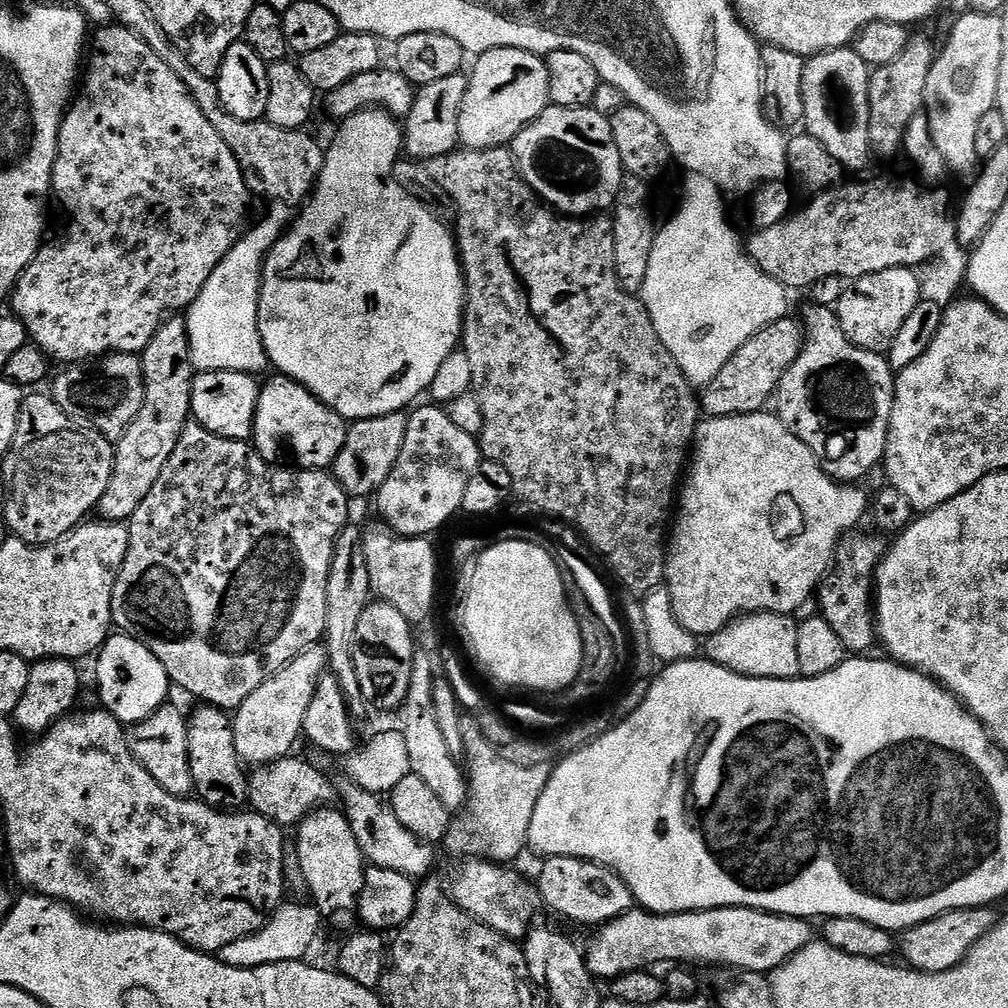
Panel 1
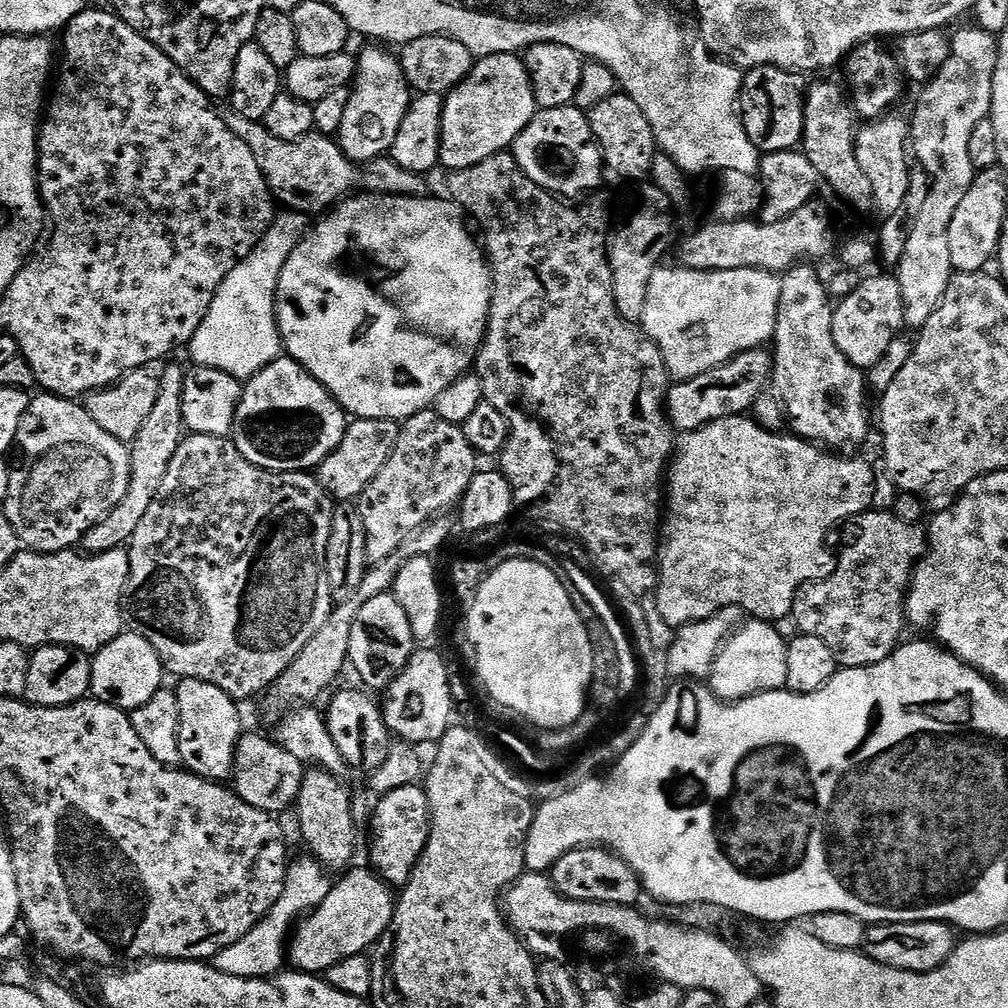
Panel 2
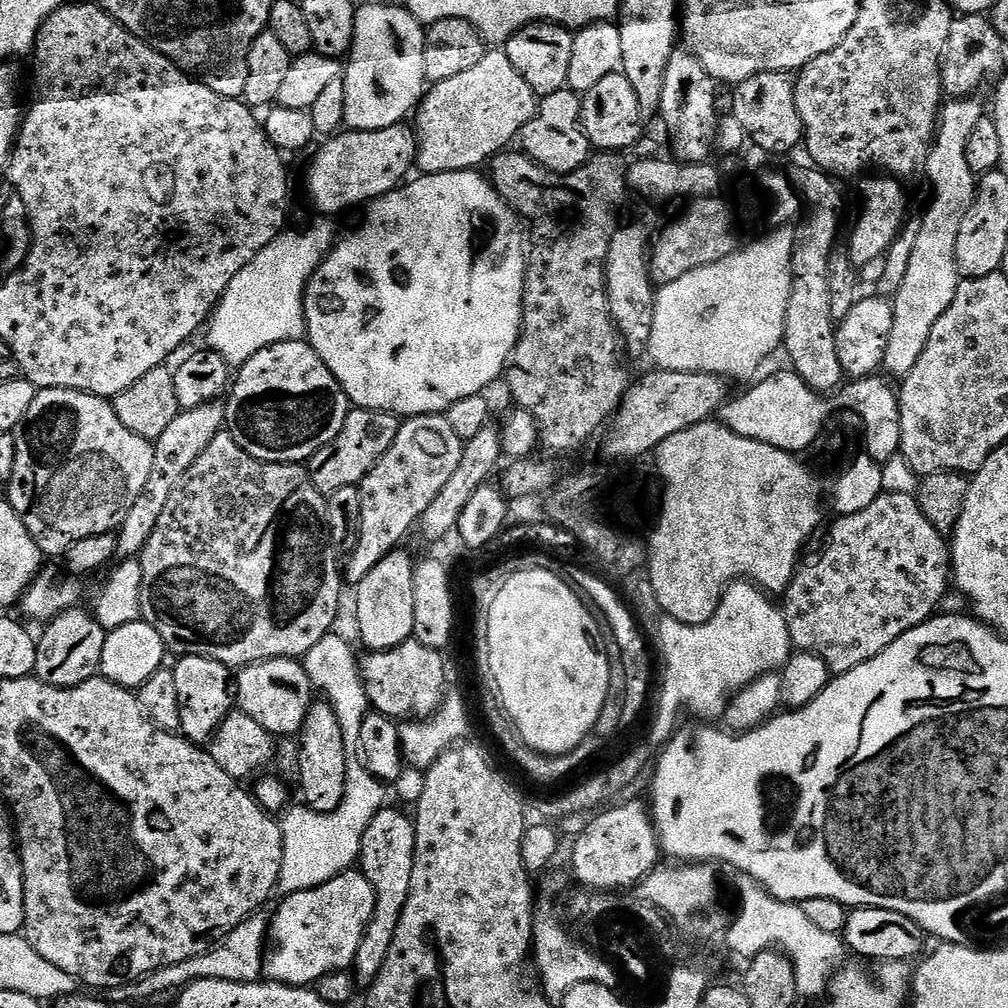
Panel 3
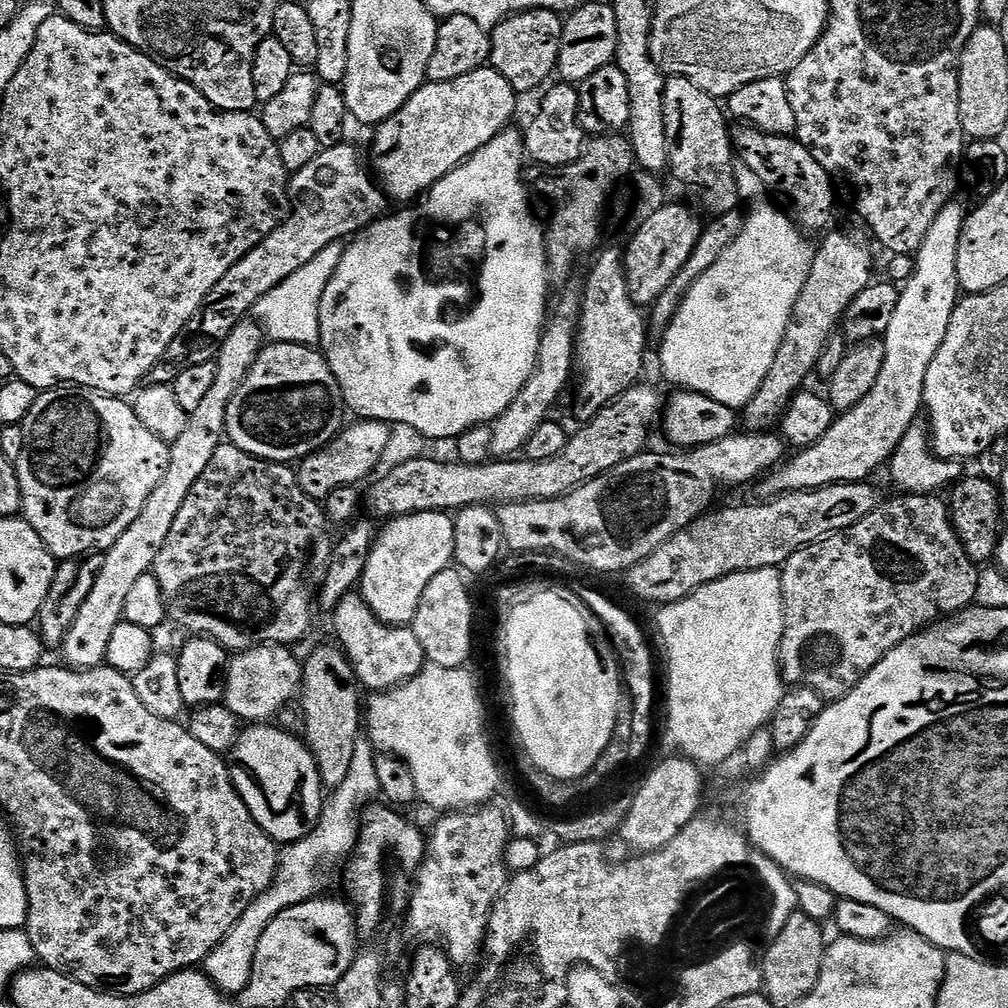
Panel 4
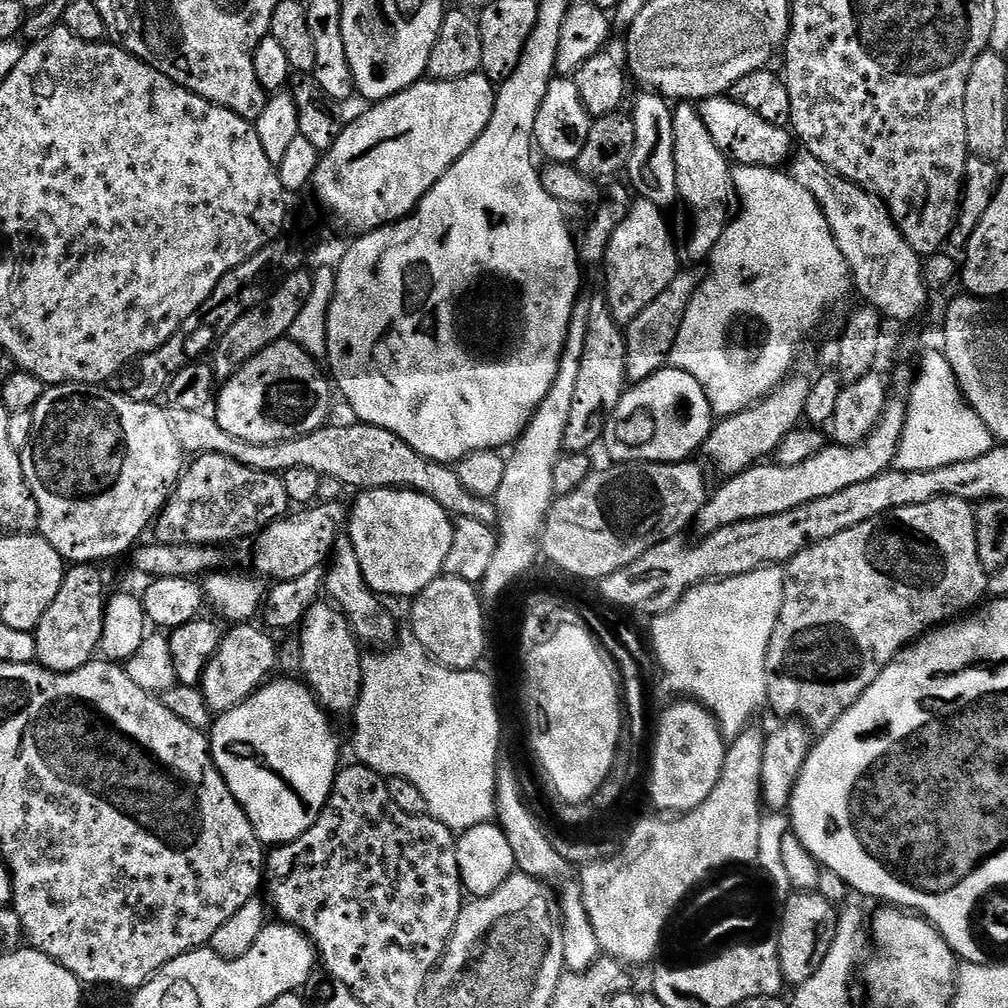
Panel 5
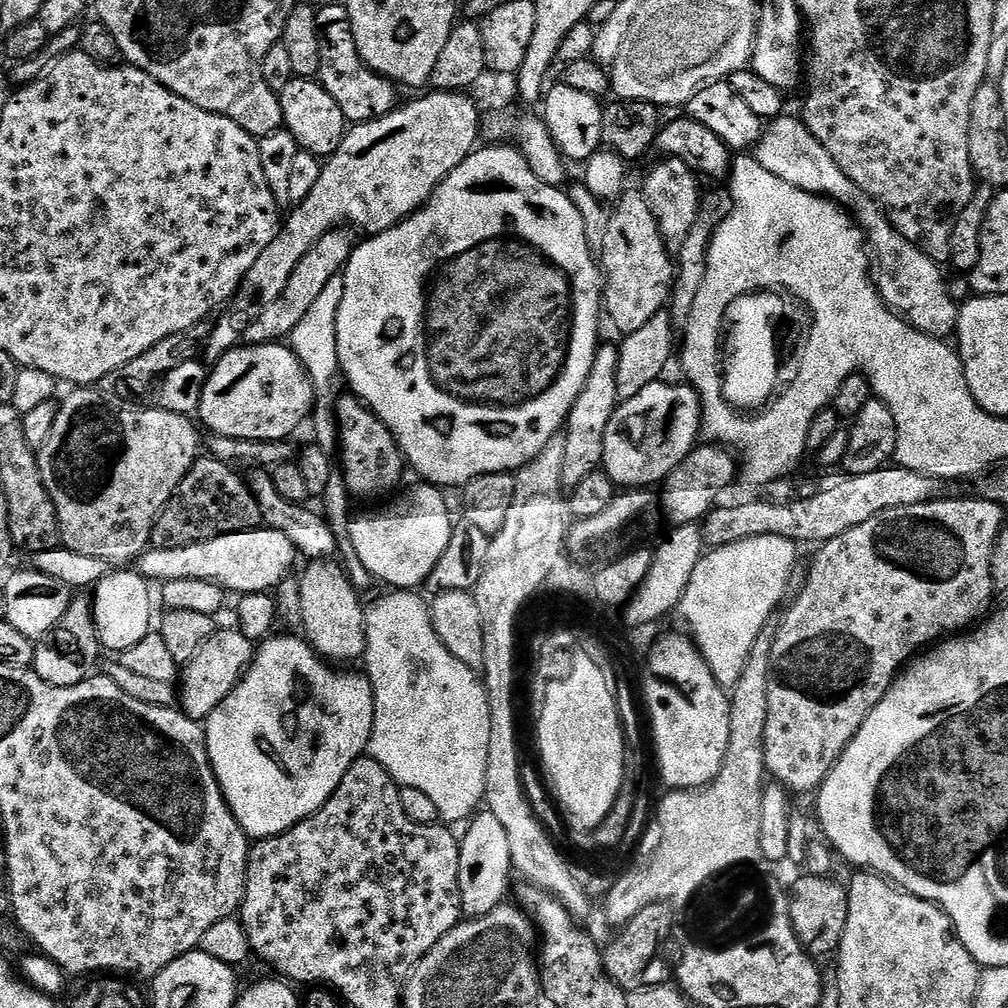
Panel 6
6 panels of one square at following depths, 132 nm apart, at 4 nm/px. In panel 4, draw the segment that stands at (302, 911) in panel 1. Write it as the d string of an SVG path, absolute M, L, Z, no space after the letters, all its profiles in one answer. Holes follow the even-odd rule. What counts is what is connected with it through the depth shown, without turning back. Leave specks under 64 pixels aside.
M362 738L354 746L354 758L350 762L350 774L346 774L346 782L331 789L330 795L325 799L320 820L310 830L310 834L306 834L306 838L293 844L285 844L279 849L276 857L276 873L270 887L254 902L250 902L250 906L246 906L242 918L234 922L226 938L222 938L222 942L218 942L218 946L214 946L214 950L210 950L210 954L205 958L202 971L208 981L219 988L221 993L238 994L248 985L250 974L254 970L254 954L258 950L258 942L266 926L270 926L270 922L274 922L274 918L278 918L282 910L290 906L298 906L313 899L319 893L316 891L320 888L320 879L324 876L324 867L327 864L340 859L343 861L353 855L358 825L362 820L362 809L366 802L373 799L372 795L375 797L379 793L379 790L376 756L372 742Z

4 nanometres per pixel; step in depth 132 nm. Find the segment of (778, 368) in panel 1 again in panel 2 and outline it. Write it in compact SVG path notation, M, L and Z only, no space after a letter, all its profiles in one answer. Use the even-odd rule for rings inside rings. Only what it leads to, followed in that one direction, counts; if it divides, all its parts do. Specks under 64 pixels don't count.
M767 347L750 348L739 352L724 364L714 366L688 380L676 380L669 387L666 397L668 421L677 433L698 430L703 424L714 422L727 416L742 416L751 413L756 406L756 399L765 395L772 380L772 362L774 356Z

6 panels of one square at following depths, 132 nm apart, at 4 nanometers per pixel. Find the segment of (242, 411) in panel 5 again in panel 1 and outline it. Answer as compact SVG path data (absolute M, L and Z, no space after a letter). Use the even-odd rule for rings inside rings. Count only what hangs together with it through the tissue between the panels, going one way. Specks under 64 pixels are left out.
M279 374L273 375L273 377L273 380L263 381L258 406L254 414L251 443L260 453L260 457L268 461L269 464L295 466L297 469L327 469L342 450L348 437L349 425L344 417L333 412L331 408L327 408L310 389L304 388L296 380Z

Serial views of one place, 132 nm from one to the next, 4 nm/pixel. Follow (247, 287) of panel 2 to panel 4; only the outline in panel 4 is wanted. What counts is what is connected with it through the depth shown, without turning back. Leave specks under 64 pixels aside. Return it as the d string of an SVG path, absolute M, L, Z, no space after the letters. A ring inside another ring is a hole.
M336 240L326 250L320 251L315 258L310 258L302 270L290 274L270 294L263 296L254 305L254 319L260 325L265 337L277 344L307 344L316 346L320 343L320 303L322 294L330 282L330 278L338 270L338 262L342 262L345 241Z

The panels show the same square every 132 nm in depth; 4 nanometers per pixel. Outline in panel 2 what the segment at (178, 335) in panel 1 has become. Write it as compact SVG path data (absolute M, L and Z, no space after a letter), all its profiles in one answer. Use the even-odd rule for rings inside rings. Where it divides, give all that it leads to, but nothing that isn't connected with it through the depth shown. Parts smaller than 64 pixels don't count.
M167 365L158 386L158 398L154 401L154 408L146 417L142 430L130 441L132 454L132 473L130 474L130 486L126 494L116 506L98 521L90 530L86 530L80 537L79 547L85 553L95 554L105 552L111 548L120 548L131 540L134 530L138 530L138 522L146 510L150 510L150 502L154 502L154 494L158 494L158 486L178 450L180 441L186 435L184 419L182 418L182 386L184 385L183 367Z

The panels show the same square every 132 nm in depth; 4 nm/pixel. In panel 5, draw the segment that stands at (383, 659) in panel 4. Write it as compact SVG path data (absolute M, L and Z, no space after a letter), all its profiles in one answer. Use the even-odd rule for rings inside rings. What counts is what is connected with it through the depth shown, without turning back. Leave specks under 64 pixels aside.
M346 534L338 537L336 546L332 549L330 563L325 571L324 590L327 595L330 594L329 599L344 613L352 632L363 645L388 648L397 643L400 634L396 620L386 612L381 597L365 582L365 575L362 574L362 568L358 563L358 554L354 551L354 542Z

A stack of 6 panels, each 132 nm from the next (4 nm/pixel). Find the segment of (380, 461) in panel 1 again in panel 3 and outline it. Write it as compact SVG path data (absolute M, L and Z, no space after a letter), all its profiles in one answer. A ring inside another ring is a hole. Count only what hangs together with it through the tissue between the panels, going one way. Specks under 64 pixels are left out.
M353 407L348 413L344 429L307 461L308 477L316 489L327 494L342 490L342 486L359 486L366 474L370 474L370 470L374 470L377 462L384 457L386 450L394 446L401 423L401 417L393 416L391 412Z

